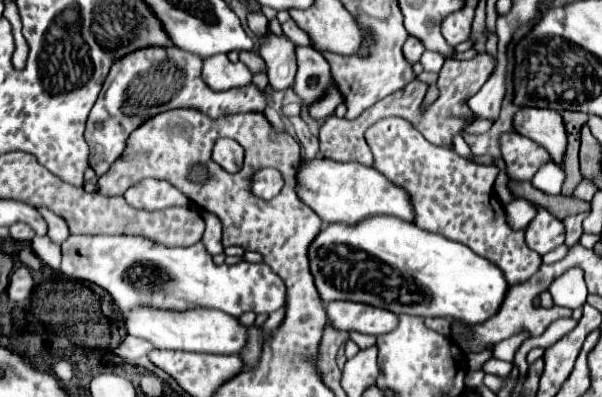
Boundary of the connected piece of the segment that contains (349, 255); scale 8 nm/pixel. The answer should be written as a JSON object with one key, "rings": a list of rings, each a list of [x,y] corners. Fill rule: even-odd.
{"rings":[[[371,216],[357,226],[329,224],[313,240],[309,248],[309,260],[315,286],[325,302],[365,302],[371,306],[387,308],[395,314],[451,318],[469,326],[477,326],[487,322],[487,318],[493,318],[493,314],[499,312],[499,306],[503,304],[503,298],[509,290],[509,282],[507,278],[503,278],[503,272],[499,272],[499,266],[487,262],[487,258],[481,258],[467,246],[457,244],[449,238],[425,232],[415,224],[401,222],[395,216]]]}

